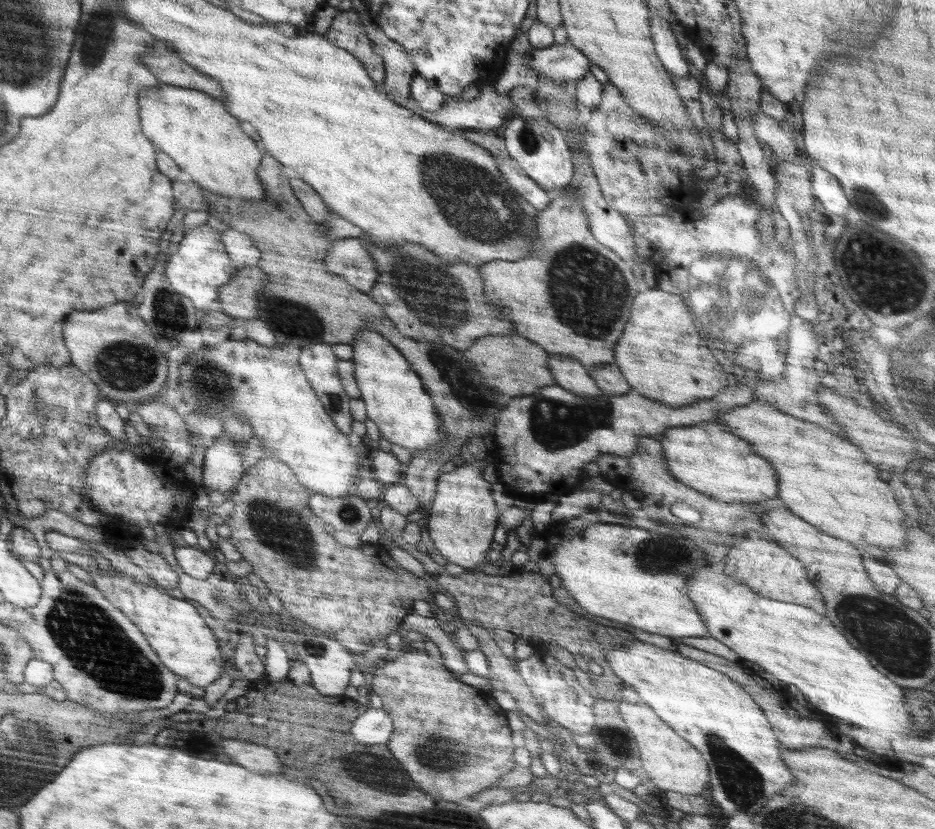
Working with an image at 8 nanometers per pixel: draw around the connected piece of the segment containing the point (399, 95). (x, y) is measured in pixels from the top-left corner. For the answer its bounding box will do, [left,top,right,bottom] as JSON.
[362,14,418,110]

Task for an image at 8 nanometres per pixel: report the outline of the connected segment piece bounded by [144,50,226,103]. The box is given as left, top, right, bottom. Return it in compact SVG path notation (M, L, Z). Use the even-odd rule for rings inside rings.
M154 50L152 54L146 54L144 64L152 66L152 70L156 70L156 74L160 74L160 83L196 89L212 95L223 103L226 102L223 90L220 90L219 83L216 80L202 74L198 69L188 68L188 64L178 60L178 56L168 52L168 50L164 50L164 52Z

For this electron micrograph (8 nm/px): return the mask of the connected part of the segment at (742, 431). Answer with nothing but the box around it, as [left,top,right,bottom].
[714,400,910,550]

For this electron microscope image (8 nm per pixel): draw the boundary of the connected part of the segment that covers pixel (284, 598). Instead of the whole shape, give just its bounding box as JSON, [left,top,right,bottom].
[225,455,434,654]

